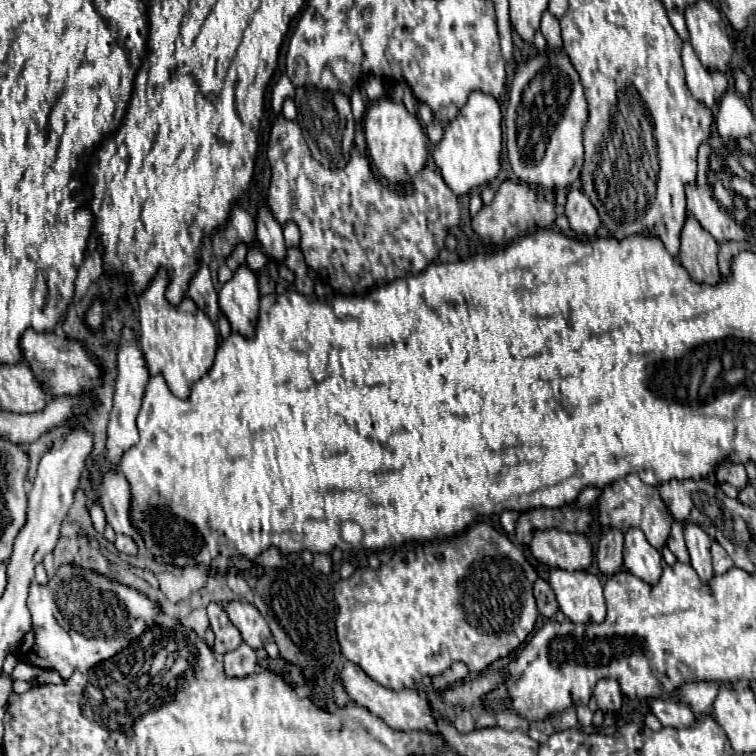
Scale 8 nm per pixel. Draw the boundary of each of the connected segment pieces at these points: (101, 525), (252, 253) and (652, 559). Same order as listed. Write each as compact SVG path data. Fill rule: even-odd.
M95 495L95 499L93 499L93 505L89 507L89 513L91 513L91 519L93 519L93 525L95 525L95 529L97 529L99 533L103 533L103 529L105 529L107 521L105 521L105 511L103 511L103 507L99 505L99 495Z
M255 243L255 245L249 249L249 253L247 253L247 265L249 265L251 269L261 269L261 267L265 265L265 261L267 261L267 255L265 255L263 249L259 247L259 243Z
M629 529L623 545L623 565L629 573L655 585L663 573L663 559L655 547L649 545L641 529Z

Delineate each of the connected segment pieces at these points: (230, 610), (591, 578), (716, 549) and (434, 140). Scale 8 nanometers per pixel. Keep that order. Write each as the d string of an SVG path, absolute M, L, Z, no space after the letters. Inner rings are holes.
M229 601L225 611L227 611L231 623L241 631L241 637L247 645L251 645L253 649L259 649L265 645L271 631L269 631L267 621L263 619L263 615L257 611L257 607L253 603Z
M551 569L549 583L557 595L561 611L573 623L599 623L605 619L603 585L597 575L589 571Z
M717 541L711 545L711 555L713 555L713 571L717 575L725 573L727 569L733 567L733 559L727 555L727 551Z
M435 119L435 121L427 127L427 137L429 137L429 141L431 141L433 147L441 141L441 137L443 137L443 127L441 127L439 119Z

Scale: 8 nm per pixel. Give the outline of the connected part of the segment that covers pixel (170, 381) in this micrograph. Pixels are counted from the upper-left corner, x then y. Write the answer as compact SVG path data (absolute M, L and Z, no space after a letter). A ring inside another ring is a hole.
M159 269L151 285L139 297L139 343L147 361L149 375L163 375L171 393L179 399L187 399L191 393L191 385L211 369L219 345L219 335L209 317L191 299L183 299L179 307L169 305L165 299L165 287L167 273L165 269Z

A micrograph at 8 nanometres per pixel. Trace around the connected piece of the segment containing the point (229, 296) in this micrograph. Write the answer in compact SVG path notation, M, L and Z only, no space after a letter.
M241 265L233 279L219 291L219 307L231 323L231 331L247 339L255 335L257 315L259 315L259 289L253 271Z

